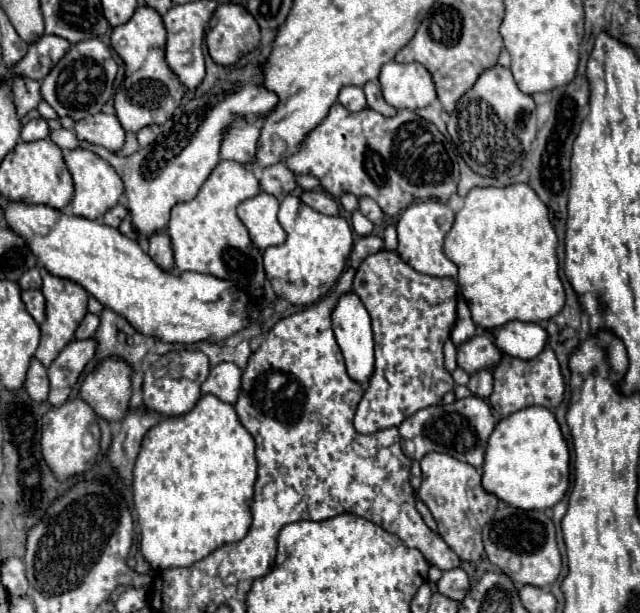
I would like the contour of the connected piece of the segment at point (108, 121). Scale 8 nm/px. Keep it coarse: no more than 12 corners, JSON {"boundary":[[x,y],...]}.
{"boundary":[[98,112],[74,124],[78,140],[116,152],[124,128],[116,116]]}

